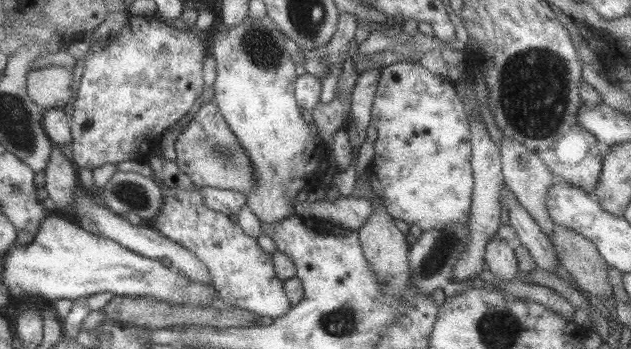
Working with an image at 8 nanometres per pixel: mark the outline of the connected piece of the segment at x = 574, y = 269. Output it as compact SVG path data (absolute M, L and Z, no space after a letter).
M553 224L551 244L563 276L570 275L580 289L602 301L612 296L608 265L592 242L573 229Z

